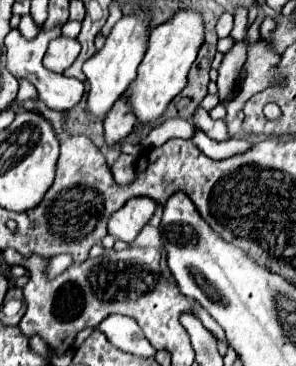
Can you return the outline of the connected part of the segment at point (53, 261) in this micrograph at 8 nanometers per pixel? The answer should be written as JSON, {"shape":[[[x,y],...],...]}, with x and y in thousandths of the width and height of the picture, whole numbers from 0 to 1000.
{"shape":[[[203,694],[169,708],[162,724],[162,760],[176,762],[216,743],[247,716],[230,694]]]}

